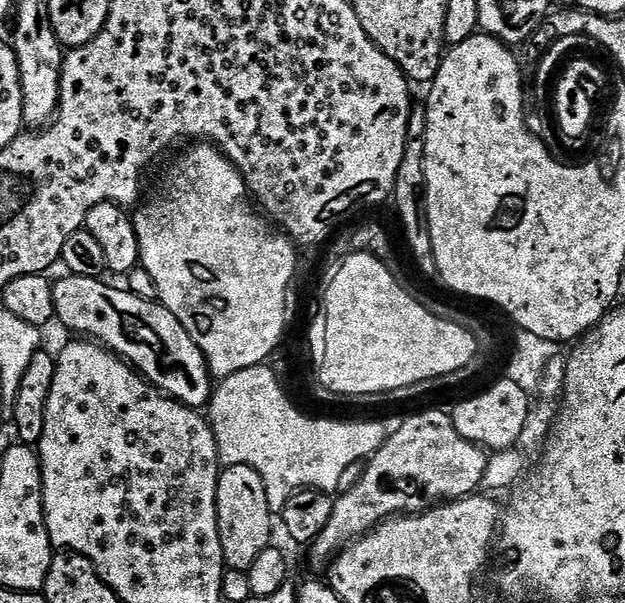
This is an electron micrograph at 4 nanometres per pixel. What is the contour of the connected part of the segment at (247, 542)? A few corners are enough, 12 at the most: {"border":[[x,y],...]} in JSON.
{"border":[[245,465],[221,468],[216,518],[228,569],[273,544],[266,487]]}

